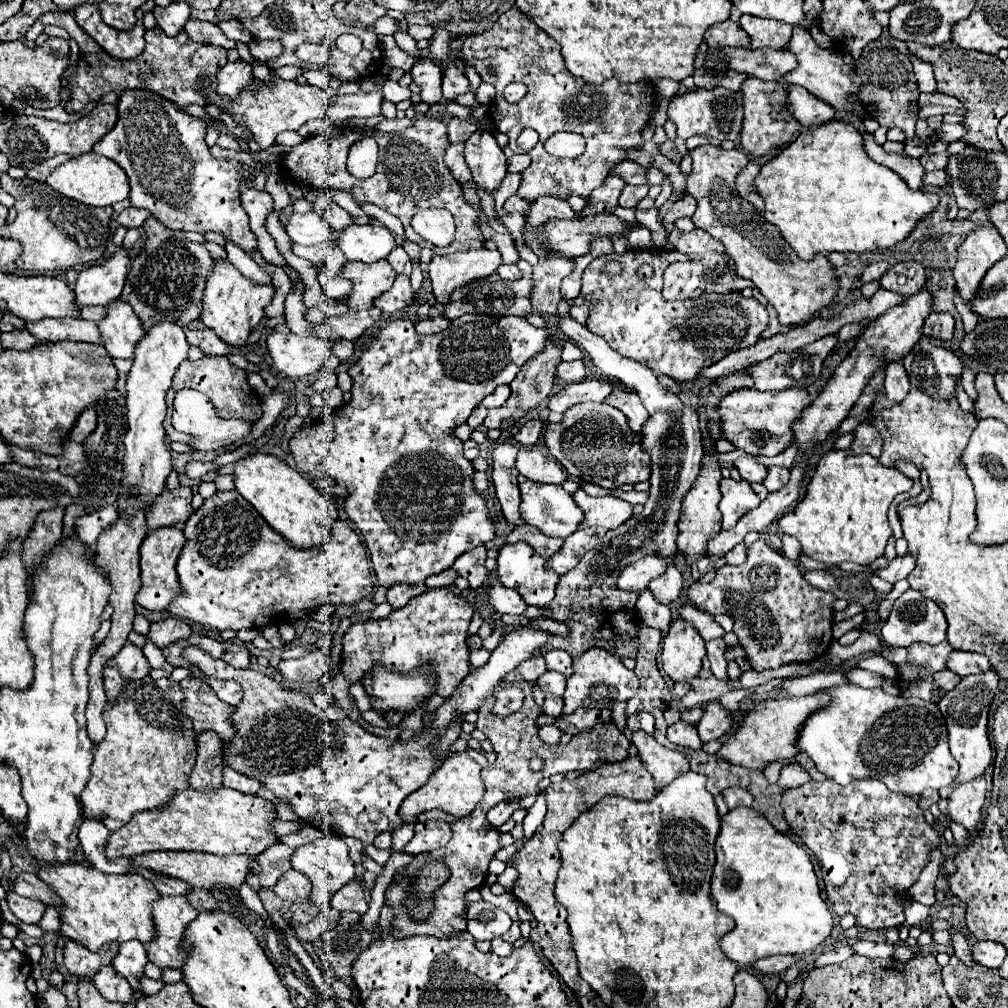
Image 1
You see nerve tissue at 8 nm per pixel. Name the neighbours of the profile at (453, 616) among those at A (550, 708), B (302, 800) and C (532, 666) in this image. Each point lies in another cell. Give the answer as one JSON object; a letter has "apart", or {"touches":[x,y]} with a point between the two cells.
{"A":"apart","B":{"touches":[360,723]},"C":"apart"}

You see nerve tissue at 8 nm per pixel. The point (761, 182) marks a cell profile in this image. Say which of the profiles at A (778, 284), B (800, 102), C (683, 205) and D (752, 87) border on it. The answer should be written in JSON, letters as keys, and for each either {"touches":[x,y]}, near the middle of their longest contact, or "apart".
{"A":{"touches":[787,244]},"B":{"touches":[818,125]},"C":"apart","D":{"touches":[792,139]}}

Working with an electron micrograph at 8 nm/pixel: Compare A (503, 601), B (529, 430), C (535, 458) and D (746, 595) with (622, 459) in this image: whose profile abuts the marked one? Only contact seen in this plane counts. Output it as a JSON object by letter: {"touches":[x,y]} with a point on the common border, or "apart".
{"A":"apart","B":{"touches":[543,430]},"C":{"touches":[561,465]},"D":"apart"}

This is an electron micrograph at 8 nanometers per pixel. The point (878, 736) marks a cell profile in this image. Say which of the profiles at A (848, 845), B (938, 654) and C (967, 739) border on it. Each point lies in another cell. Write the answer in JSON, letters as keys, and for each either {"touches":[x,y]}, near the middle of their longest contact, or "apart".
{"A":{"touches":[875,779]},"B":{"touches":[916,697]},"C":{"touches":[948,746]}}

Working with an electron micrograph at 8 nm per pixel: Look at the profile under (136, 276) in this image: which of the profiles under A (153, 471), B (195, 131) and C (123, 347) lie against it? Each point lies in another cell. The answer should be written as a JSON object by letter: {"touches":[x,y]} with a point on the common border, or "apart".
{"A":{"touches":[167,321]},"B":{"touches":[165,225]},"C":{"touches":[133,311]}}

